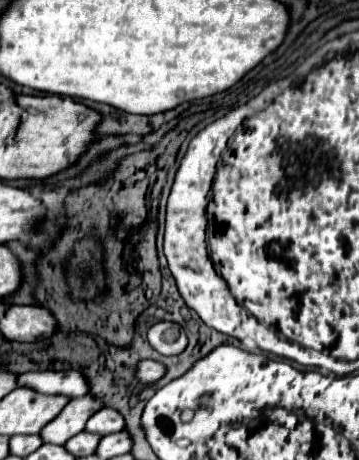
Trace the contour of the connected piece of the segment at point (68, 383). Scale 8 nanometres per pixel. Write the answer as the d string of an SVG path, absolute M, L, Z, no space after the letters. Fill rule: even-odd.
M77 369L67 371L31 371L19 375L19 383L47 395L81 397L87 395L87 379Z

